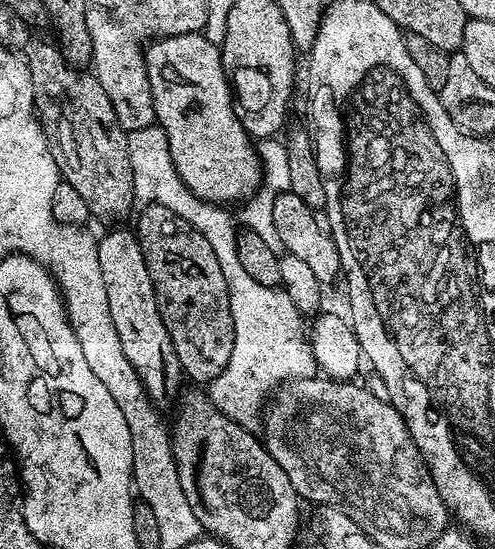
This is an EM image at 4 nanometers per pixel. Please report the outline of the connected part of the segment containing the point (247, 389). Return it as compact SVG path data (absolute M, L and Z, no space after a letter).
M152 125L130 132L127 136L127 148L129 149L129 165L133 171L136 200L143 205L160 203L165 205L165 209L173 209L173 213L177 213L177 217L189 221L189 225L193 225L193 229L197 229L205 237L205 241L209 241L213 253L217 253L217 261L221 265L221 273L225 273L225 281L229 289L229 305L233 313L233 333L235 336L233 337L233 357L229 357L227 368L216 379L211 380L209 398L215 408L229 416L234 423L251 425L251 422L258 417L263 402L266 399L268 402L276 385L286 384L292 379L309 379L316 374L316 361L308 336L305 334L305 325L303 329L304 316L297 309L297 305L293 305L293 301L289 301L289 293L285 293L279 287L261 285L261 281L253 281L253 277L249 277L249 273L245 273L245 268L241 266L241 261L237 257L236 220L231 220L230 215L225 212L228 210L225 210L220 204L206 203L203 199L198 199L184 185L173 165L171 154L167 148L167 138L160 127Z

